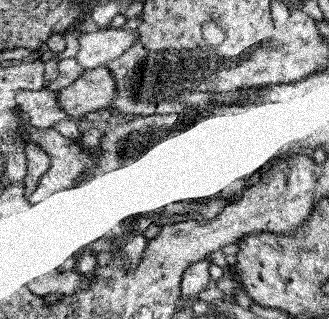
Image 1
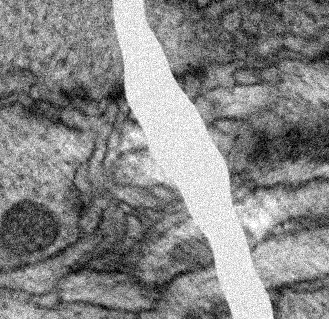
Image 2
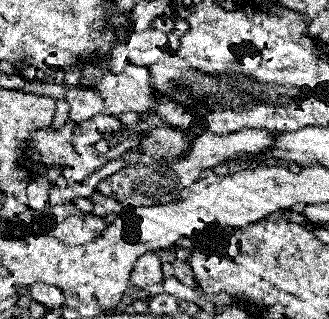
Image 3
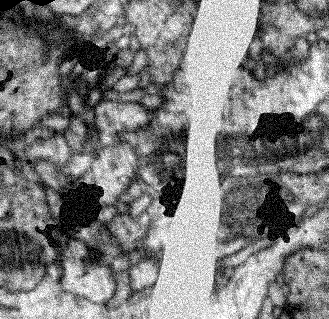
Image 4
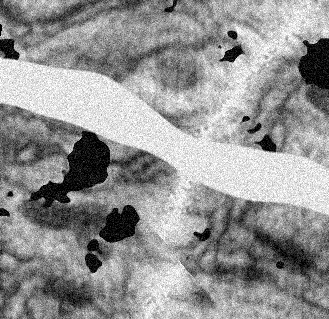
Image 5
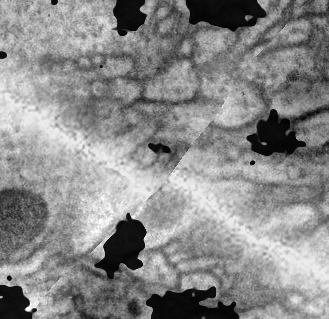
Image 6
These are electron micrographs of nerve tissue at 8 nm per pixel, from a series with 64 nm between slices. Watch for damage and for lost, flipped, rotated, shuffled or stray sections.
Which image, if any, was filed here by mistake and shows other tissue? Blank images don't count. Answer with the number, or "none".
none

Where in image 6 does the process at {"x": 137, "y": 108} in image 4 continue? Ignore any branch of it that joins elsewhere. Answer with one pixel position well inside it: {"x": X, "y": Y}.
{"x": 178, "y": 82}

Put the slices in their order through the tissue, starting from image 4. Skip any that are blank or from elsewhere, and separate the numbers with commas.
4, 1, 3, 2, 5, 6

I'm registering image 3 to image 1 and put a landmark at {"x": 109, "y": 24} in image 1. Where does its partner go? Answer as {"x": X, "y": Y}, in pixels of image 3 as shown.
{"x": 147, "y": 24}

